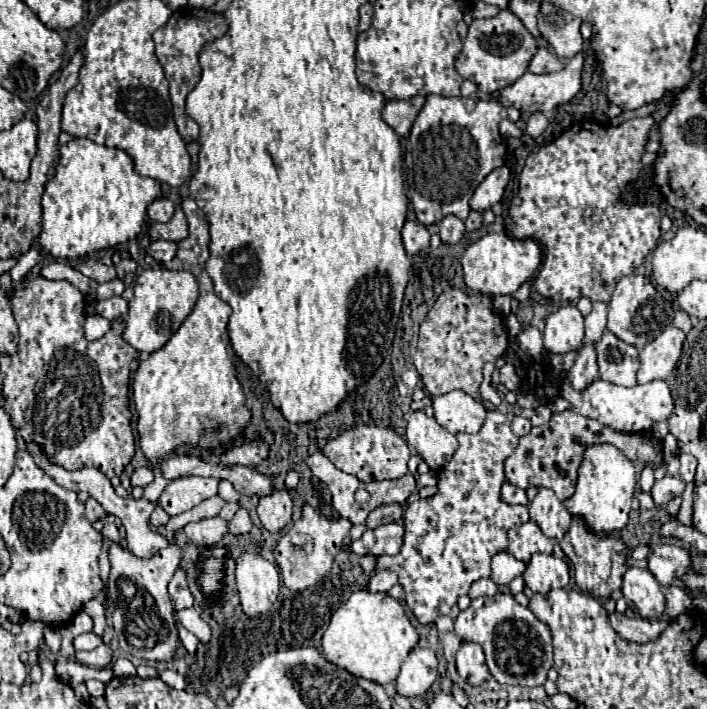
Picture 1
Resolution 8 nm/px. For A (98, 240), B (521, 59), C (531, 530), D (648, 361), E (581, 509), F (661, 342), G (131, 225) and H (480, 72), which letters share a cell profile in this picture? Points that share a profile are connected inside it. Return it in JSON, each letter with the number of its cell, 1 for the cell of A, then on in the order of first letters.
{"A":1,"B":2,"C":3,"D":4,"E":5,"F":4,"G":1,"H":2}

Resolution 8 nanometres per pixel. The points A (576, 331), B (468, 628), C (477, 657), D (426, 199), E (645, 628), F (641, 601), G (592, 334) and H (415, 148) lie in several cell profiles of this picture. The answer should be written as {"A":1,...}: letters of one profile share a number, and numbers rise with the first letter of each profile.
{"A":1,"B":2,"C":3,"D":4,"E":5,"F":6,"G":7,"H":4}

